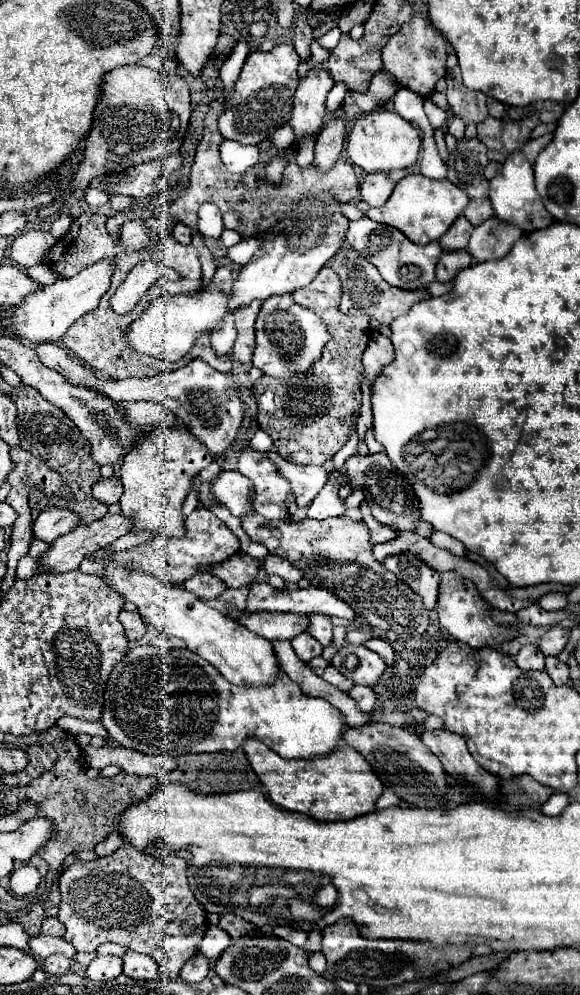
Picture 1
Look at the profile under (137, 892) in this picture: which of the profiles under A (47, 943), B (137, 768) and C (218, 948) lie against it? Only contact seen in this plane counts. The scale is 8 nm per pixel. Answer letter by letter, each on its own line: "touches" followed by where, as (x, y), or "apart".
A: touches (71, 944)
B: apart
C: touches (201, 938)

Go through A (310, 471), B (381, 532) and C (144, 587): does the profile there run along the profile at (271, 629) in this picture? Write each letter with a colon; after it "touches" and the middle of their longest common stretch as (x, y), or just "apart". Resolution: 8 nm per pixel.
A: apart
B: apart
C: touches (249, 629)

